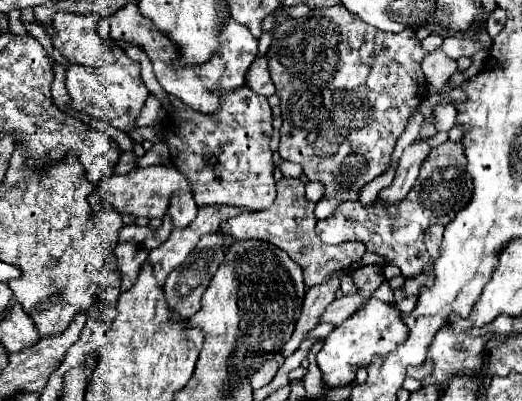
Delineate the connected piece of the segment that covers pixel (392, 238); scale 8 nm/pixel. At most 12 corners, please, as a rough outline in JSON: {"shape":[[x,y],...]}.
{"shape":[[463,143],[429,153],[405,199],[341,203],[327,245],[361,241],[405,277],[423,271],[425,229],[469,203]]}

